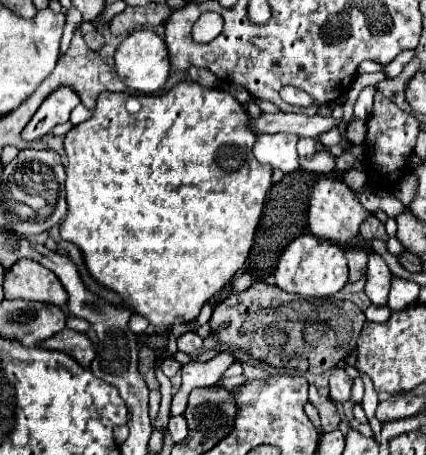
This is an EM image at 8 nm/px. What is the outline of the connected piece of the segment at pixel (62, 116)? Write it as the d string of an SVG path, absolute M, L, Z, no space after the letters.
M61 87L61 91L53 91L53 95L49 95L49 99L45 99L45 103L27 123L21 137L25 141L33 141L33 139L47 135L55 125L69 121L69 113L77 105L79 105L79 99L77 99L77 95L73 95L73 91L69 91L65 87Z

